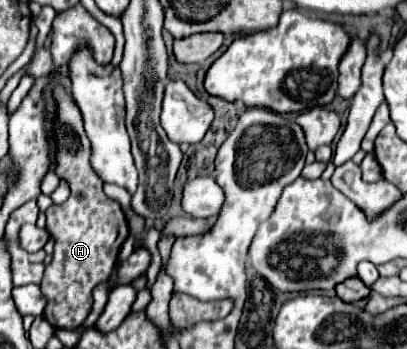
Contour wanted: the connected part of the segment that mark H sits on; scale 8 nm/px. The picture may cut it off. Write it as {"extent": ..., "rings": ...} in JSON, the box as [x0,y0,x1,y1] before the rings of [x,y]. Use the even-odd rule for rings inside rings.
{"extent":[41,86,129,328],"rings":[[[63,86],[53,88],[57,114],[53,120],[53,136],[57,144],[57,166],[55,174],[67,180],[71,196],[59,206],[47,208],[47,230],[55,238],[53,262],[45,268],[45,280],[41,290],[47,298],[45,320],[53,328],[77,328],[89,316],[93,308],[93,288],[107,282],[119,250],[129,236],[129,222],[121,204],[103,192],[103,180],[91,166],[91,142],[85,134],[81,112],[75,100],[65,92]]]}

